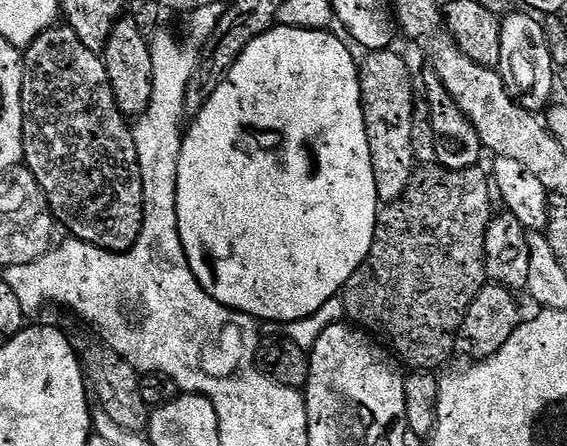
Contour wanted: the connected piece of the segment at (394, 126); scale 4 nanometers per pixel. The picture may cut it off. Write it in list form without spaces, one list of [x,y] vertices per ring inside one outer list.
[[[395,50],[369,51],[359,64],[360,73],[360,100],[364,110],[364,124],[366,125],[366,137],[370,141],[370,161],[374,165],[374,185],[378,189],[380,203],[387,205],[402,197],[410,185],[418,164],[411,148],[410,129],[412,106],[412,75],[408,72],[408,63],[400,55],[395,55]]]

